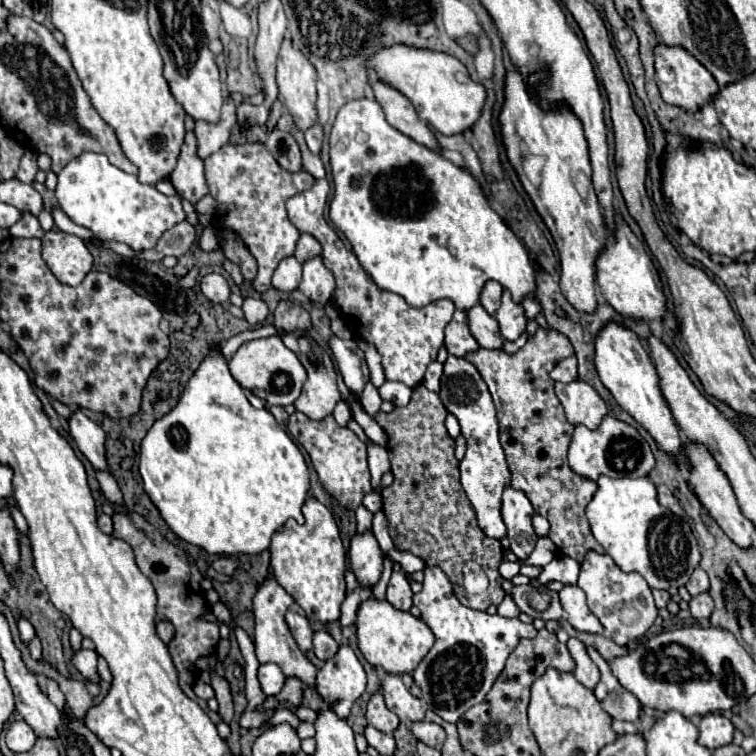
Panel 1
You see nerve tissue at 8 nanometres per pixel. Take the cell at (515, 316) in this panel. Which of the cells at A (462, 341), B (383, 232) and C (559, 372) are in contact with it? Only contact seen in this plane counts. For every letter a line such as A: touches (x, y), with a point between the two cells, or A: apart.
A: apart
B: touches (512, 297)
C: apart

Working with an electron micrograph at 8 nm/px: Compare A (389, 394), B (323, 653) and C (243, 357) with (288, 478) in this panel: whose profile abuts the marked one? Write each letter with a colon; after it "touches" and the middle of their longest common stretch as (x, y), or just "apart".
A: apart
B: apart
C: touches (234, 378)

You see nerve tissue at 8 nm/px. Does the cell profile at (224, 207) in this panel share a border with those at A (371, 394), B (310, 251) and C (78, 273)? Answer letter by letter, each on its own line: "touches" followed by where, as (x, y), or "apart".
A: apart
B: touches (296, 244)
C: apart

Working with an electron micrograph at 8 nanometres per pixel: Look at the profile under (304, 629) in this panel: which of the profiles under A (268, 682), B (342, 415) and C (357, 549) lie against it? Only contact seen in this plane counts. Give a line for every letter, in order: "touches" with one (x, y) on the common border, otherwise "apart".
A: apart
B: apart
C: apart

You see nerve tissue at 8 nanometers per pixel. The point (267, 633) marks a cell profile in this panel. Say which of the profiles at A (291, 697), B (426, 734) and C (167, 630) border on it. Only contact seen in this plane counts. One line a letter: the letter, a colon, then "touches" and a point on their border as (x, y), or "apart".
A: touches (298, 678)
B: apart
C: apart

